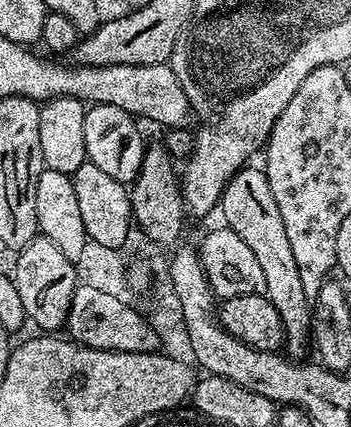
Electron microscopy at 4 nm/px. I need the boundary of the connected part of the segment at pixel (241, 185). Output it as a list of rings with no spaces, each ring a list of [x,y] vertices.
[[[247,165],[236,172],[232,181],[228,183],[222,194],[220,212],[224,218],[225,226],[235,231],[252,249],[261,271],[264,273],[264,294],[272,305],[276,305],[276,313],[280,313],[282,328],[286,334],[284,351],[291,360],[298,361],[303,358],[306,343],[311,342],[310,317],[312,304],[304,295],[303,282],[300,281],[299,266],[296,265],[295,254],[291,250],[291,242],[284,229],[283,218],[280,217],[279,206],[272,195],[271,186],[265,170],[261,166]]]

